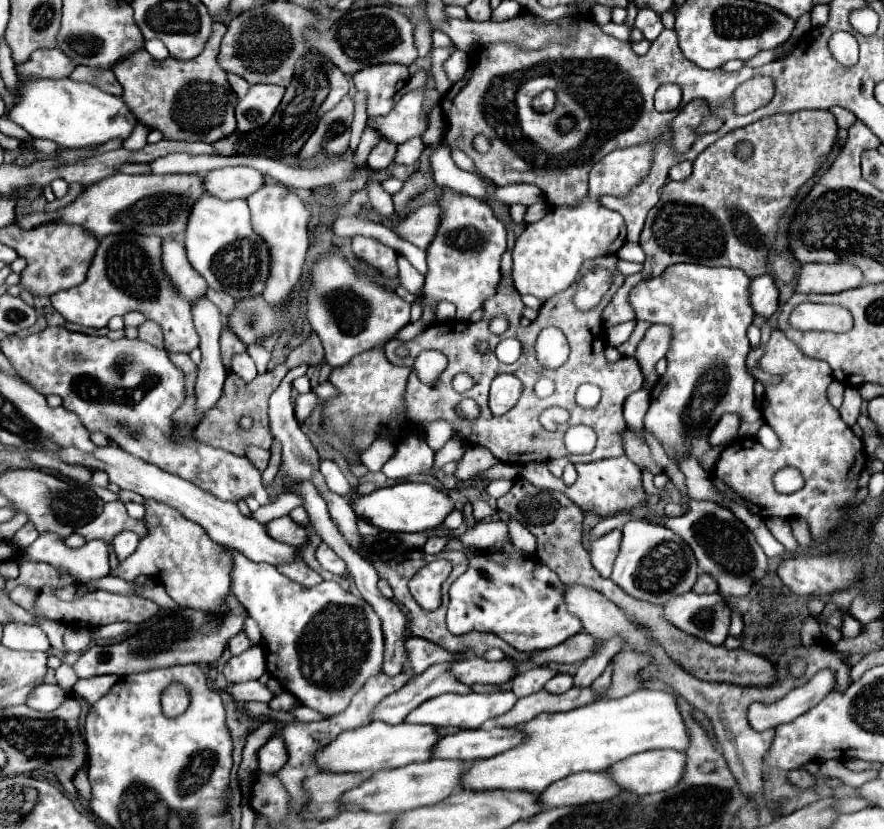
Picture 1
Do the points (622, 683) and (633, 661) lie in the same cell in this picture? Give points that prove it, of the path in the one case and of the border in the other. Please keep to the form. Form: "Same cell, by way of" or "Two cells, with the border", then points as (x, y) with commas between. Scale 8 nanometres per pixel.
Same cell, by way of (623, 672)

